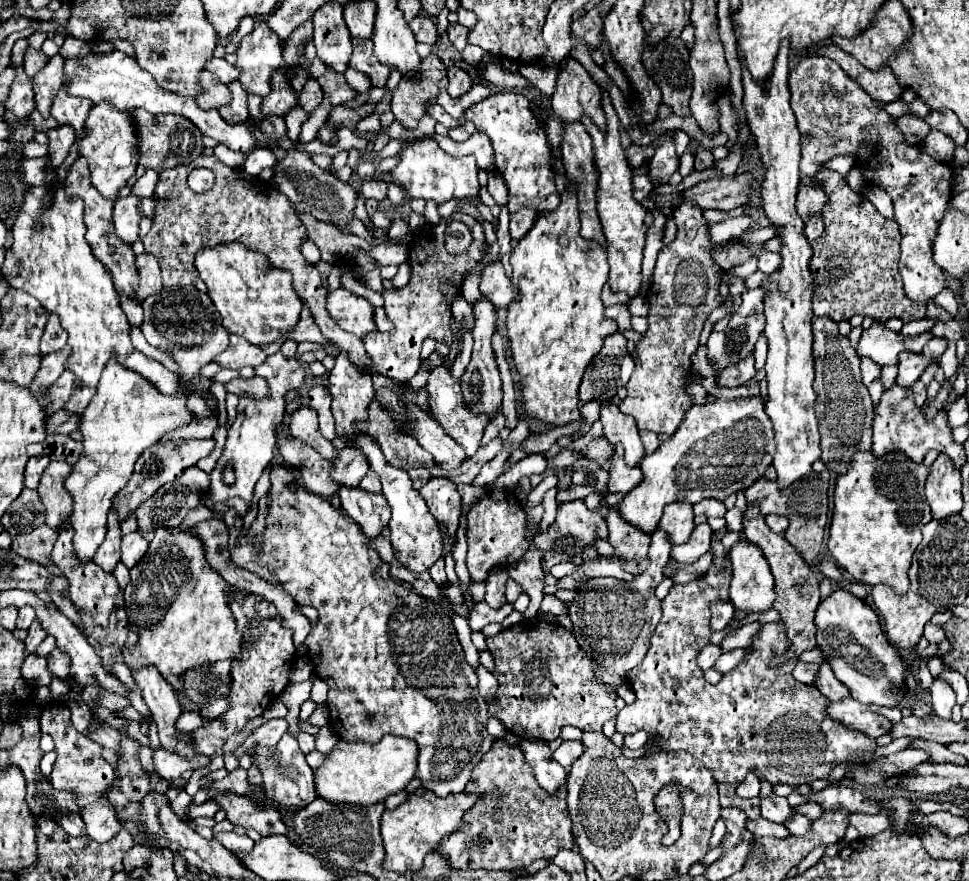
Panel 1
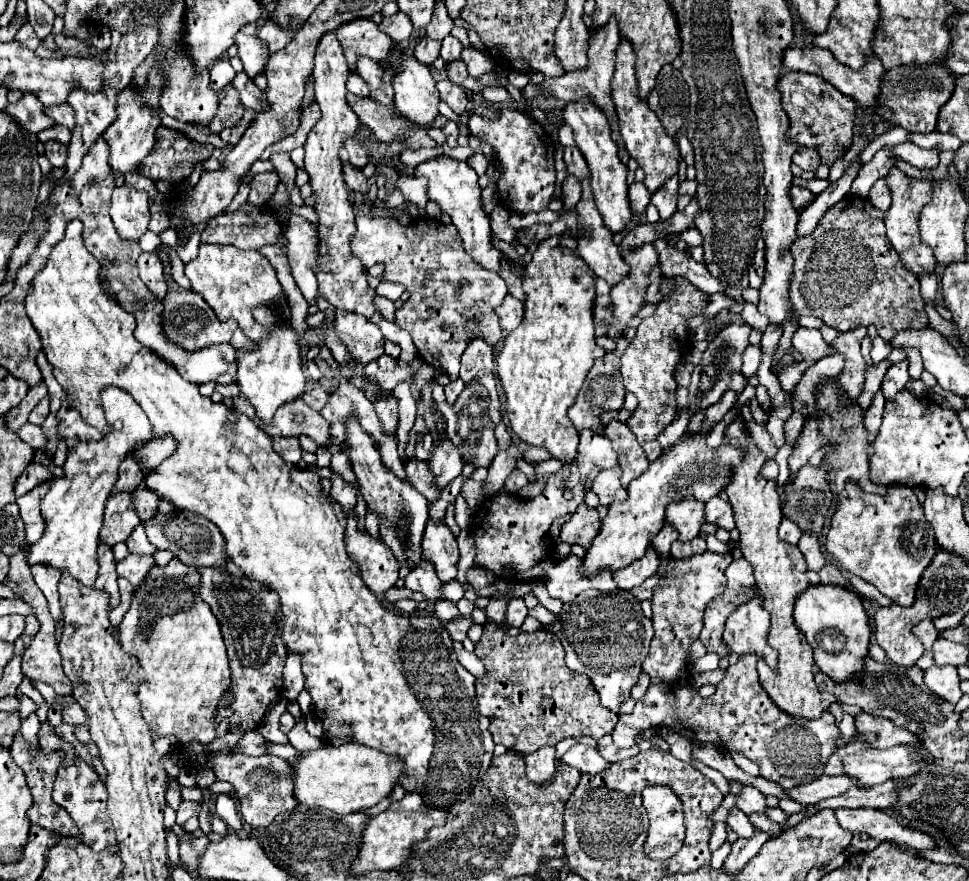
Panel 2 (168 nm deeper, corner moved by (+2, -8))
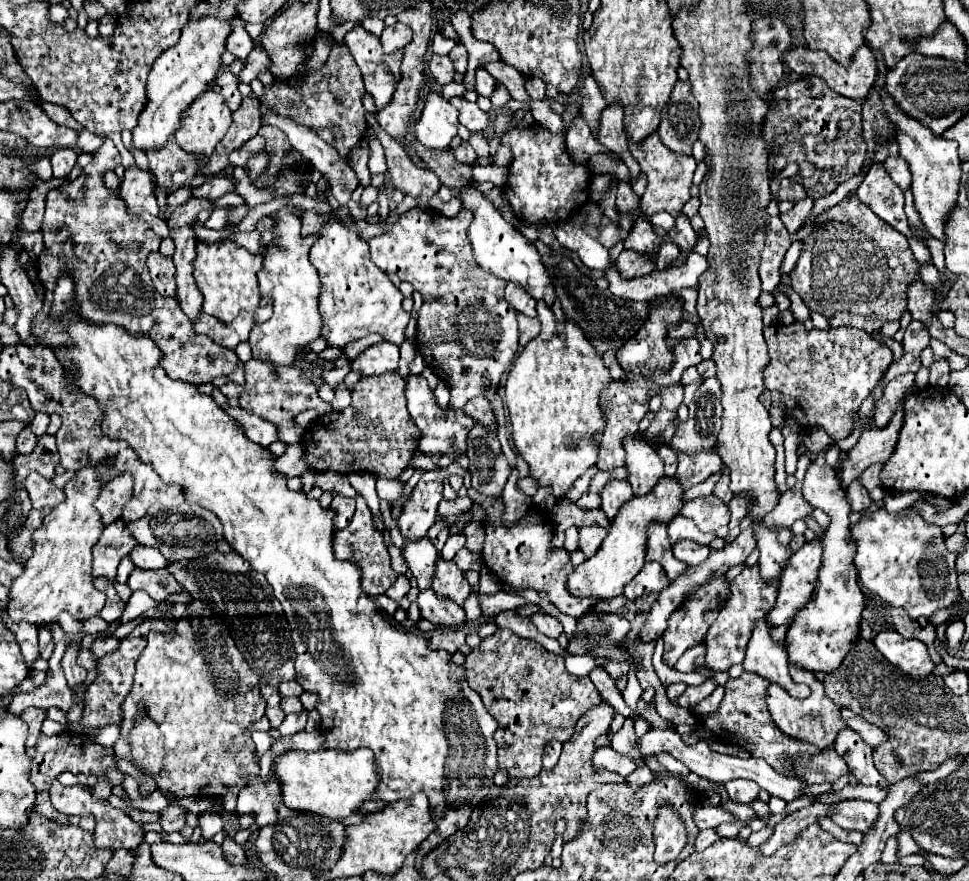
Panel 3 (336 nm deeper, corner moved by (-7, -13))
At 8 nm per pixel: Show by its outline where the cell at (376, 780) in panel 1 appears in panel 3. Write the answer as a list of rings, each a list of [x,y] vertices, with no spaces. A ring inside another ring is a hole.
[[[325,749],[325,751],[289,751],[279,755],[273,761],[273,771],[279,775],[283,789],[283,803],[295,811],[311,811],[325,815],[333,821],[341,821],[349,815],[355,815],[361,803],[373,799],[377,785],[377,765],[373,761],[371,749],[357,749],[351,753]]]

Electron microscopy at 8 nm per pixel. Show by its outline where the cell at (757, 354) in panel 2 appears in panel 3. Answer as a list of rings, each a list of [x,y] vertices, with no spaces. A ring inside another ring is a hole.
[[[799,321],[793,325],[769,325],[763,335],[771,357],[765,367],[765,387],[783,393],[781,407],[769,409],[773,425],[783,427],[785,421],[793,417],[803,427],[821,427],[833,439],[845,439],[853,427],[851,413],[855,413],[863,399],[869,397],[881,375],[891,365],[891,349],[879,345],[863,329],[829,327],[825,331],[805,331]]]

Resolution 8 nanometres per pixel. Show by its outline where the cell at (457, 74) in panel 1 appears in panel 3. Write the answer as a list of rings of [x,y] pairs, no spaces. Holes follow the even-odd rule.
[[[453,97],[451,103],[453,103],[453,105],[457,107],[457,111],[459,111],[459,121],[461,121],[461,125],[465,125],[471,133],[479,133],[479,131],[483,131],[483,129],[487,127],[489,115],[483,113],[483,111],[477,107],[477,103],[467,101],[465,97]]]

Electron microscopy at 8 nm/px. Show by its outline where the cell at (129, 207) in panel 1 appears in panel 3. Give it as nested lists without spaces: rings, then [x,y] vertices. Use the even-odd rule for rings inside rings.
[[[137,165],[125,169],[125,179],[121,181],[119,191],[131,217],[141,217],[141,213],[151,213],[151,215],[159,213],[151,185],[151,175],[147,171],[141,171]]]

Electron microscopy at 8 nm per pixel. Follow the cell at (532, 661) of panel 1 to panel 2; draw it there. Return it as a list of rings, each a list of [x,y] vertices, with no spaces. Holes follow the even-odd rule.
[[[488,620],[484,624],[482,638],[476,642],[474,654],[486,666],[486,674],[476,678],[476,698],[480,714],[490,718],[488,730],[492,732],[494,744],[502,744],[516,754],[532,754],[540,746],[556,746],[560,740],[570,736],[592,736],[598,740],[614,730],[618,716],[600,704],[598,692],[588,676],[568,670],[564,662],[564,648],[554,634],[538,630],[534,634],[520,632],[510,636],[494,620]]]

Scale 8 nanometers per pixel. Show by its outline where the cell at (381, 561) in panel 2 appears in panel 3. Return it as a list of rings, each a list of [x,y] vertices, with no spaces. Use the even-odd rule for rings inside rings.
[[[399,575],[397,579],[395,579],[395,583],[387,589],[387,593],[385,595],[389,595],[393,601],[401,601],[403,597],[405,597],[405,593],[409,591],[409,579],[405,577],[405,575]]]

